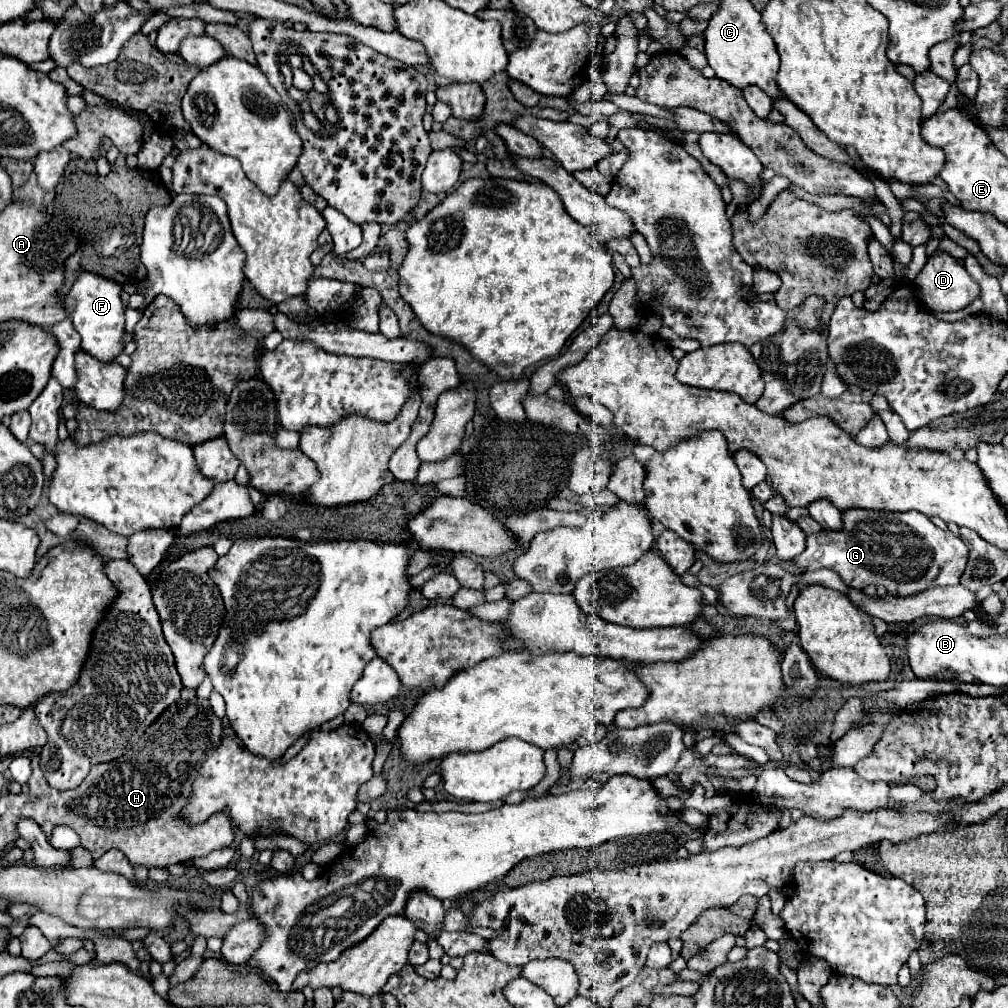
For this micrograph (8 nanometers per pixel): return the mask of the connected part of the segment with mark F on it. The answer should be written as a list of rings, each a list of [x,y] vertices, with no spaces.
[[[80,270],[76,282],[70,288],[70,294],[62,296],[64,308],[74,322],[76,332],[82,338],[82,350],[92,354],[102,362],[114,360],[122,352],[124,336],[124,304],[122,304],[122,286],[110,278],[104,278],[94,272]]]

